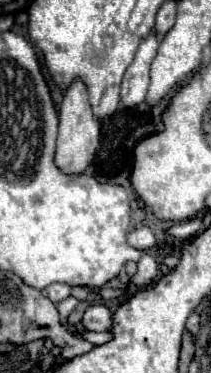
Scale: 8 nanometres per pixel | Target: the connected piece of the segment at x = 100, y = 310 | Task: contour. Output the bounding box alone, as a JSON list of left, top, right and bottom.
[83,305,113,331]

